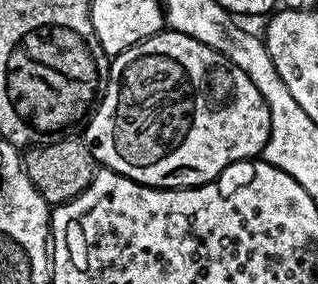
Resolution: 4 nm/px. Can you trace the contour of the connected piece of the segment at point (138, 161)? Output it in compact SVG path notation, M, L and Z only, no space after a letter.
M164 28L158 34L142 38L136 46L129 47L125 52L114 55L110 59L109 70L112 75L114 73L119 75L116 78L108 77L106 79L101 97L97 102L99 107L96 110L94 107L93 113L86 119L85 125L82 127L82 129L84 128L83 134L81 133L82 141L87 143L92 156L100 167L117 172L129 180L137 180L146 186L172 190L173 188L200 186L211 182L219 177L219 173L229 164L240 162L246 158L258 159L262 155L263 146L271 135L271 113L257 84L253 84L253 80L249 80L249 76L245 76L245 72L241 68L237 68L237 64L230 62L221 52L201 44L201 40L193 40L193 36L185 36L176 30Z

